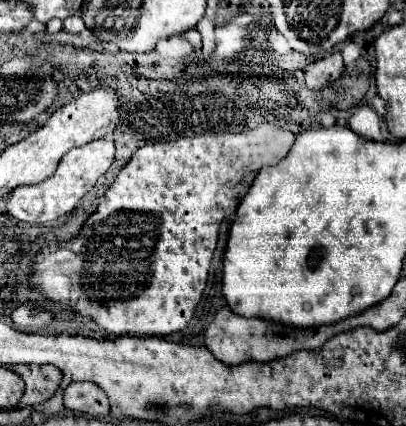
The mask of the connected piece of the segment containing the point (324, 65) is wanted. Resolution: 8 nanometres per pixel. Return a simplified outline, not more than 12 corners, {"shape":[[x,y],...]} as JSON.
{"shape":[[341,53],[313,61],[305,71],[309,89],[319,91],[343,73]]}

